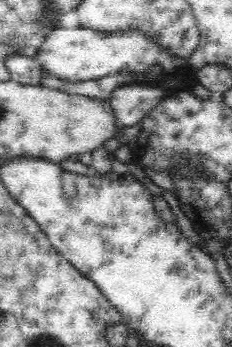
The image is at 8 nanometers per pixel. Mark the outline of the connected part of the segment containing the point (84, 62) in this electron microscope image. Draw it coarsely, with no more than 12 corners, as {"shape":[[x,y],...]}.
{"shape":[[52,29],[35,59],[64,81],[188,62],[140,30]]}

